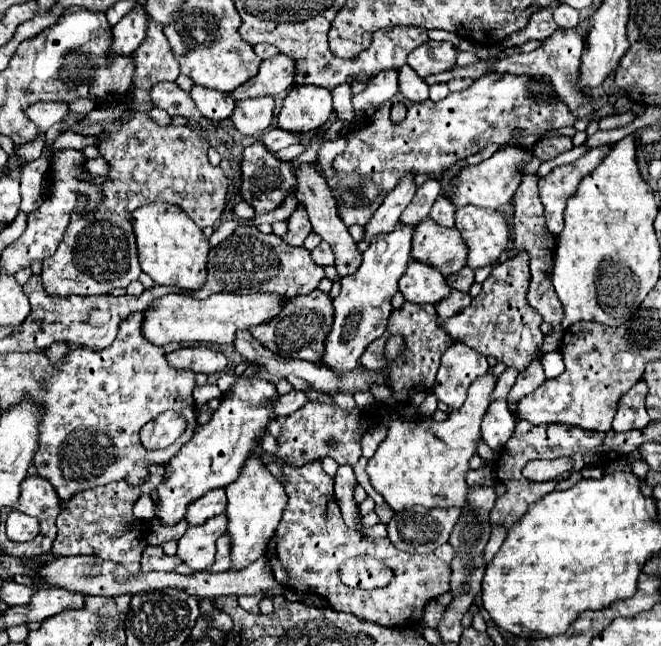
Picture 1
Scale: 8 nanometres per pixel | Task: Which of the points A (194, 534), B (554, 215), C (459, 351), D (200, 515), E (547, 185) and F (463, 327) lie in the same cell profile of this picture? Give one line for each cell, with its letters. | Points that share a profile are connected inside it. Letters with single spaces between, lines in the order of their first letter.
A
B E
C
D
F

